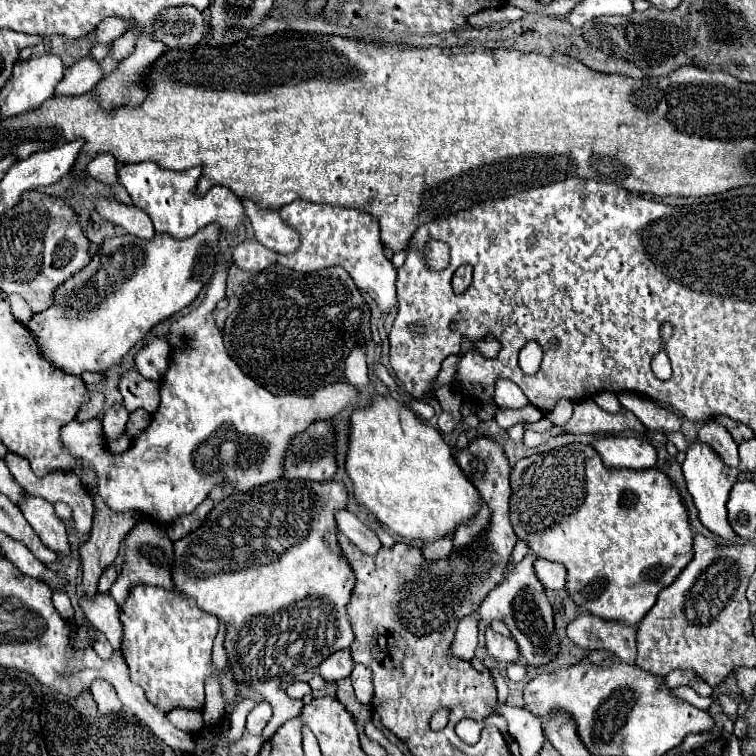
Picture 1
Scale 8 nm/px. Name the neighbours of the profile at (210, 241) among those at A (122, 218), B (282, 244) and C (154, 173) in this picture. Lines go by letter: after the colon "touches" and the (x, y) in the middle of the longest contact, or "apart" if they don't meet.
A: touches (139, 237)
B: apart
C: touches (193, 235)

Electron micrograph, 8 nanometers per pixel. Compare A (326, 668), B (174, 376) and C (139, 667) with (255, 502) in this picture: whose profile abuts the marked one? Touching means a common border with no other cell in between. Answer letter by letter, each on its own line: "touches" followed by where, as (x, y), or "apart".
A: touches (330, 655)
B: touches (259, 486)
C: touches (196, 605)

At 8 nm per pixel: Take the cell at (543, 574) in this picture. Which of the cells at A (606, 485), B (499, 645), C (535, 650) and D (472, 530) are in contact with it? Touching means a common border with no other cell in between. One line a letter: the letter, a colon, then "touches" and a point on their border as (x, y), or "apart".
A: touches (558, 563)
B: apart
C: touches (536, 576)
D: apart

